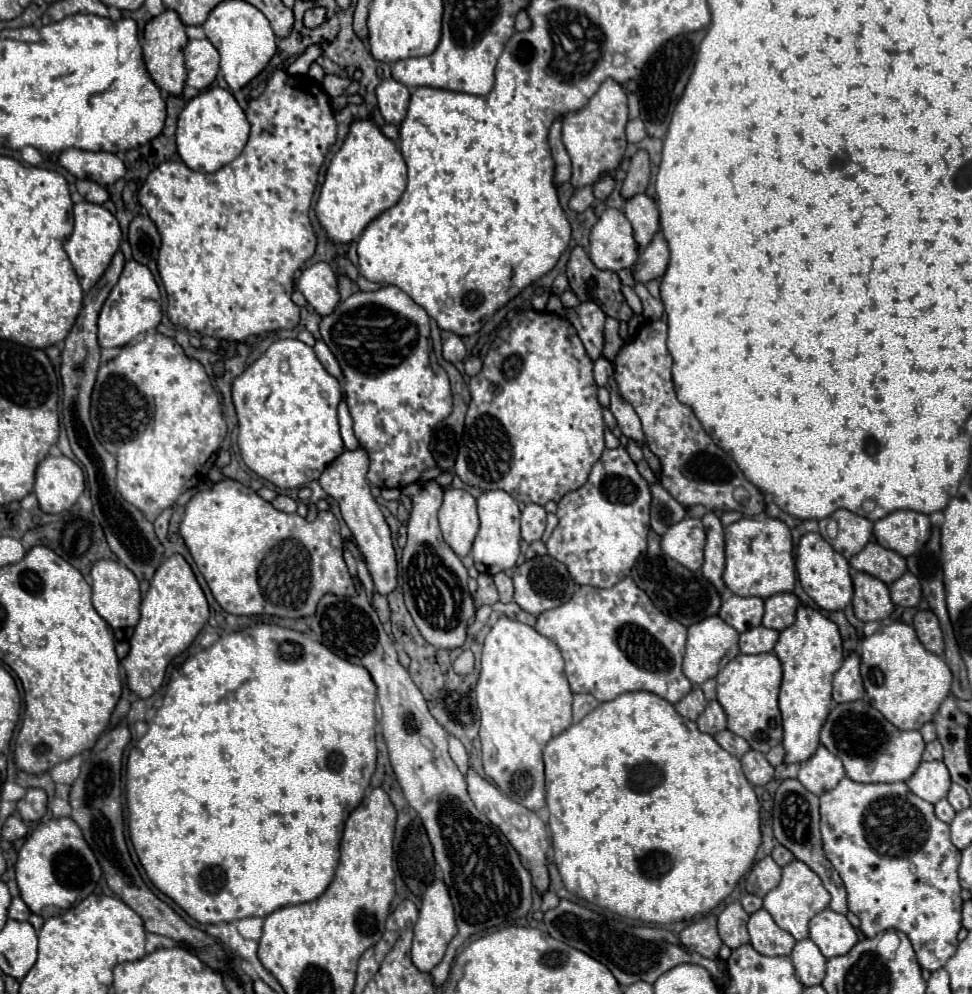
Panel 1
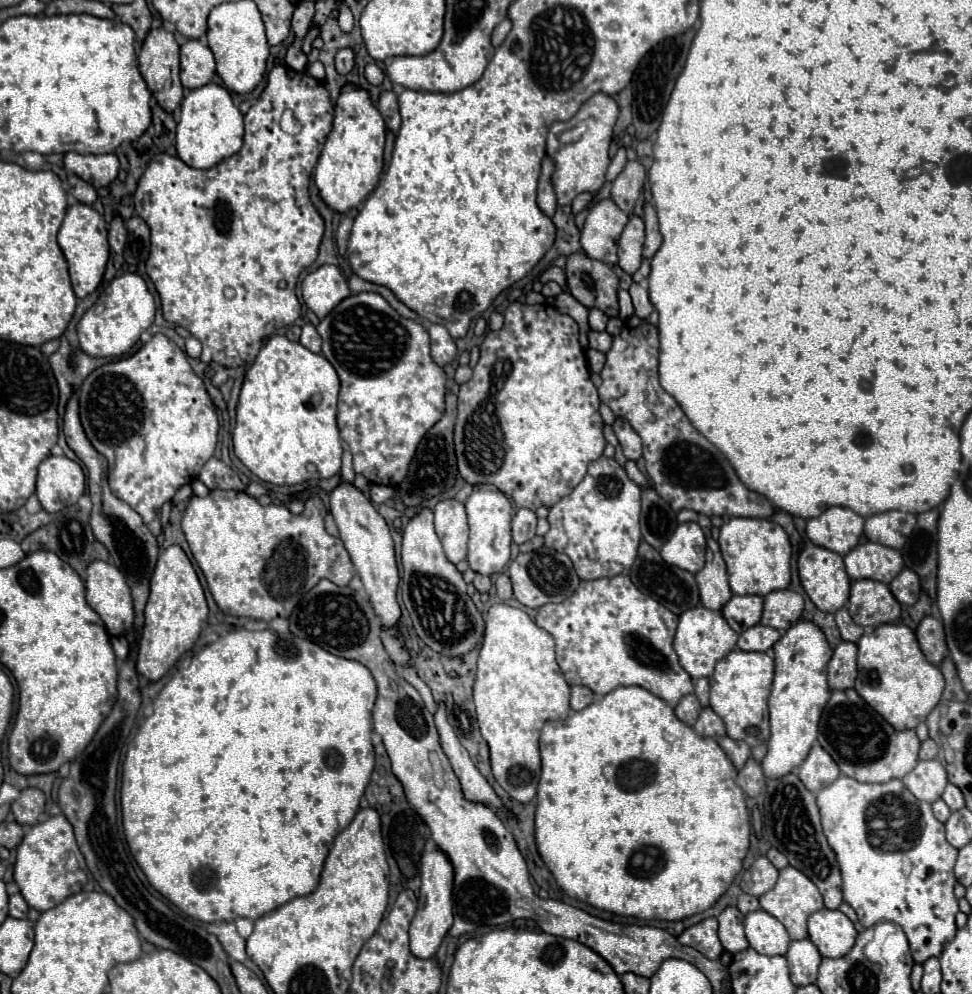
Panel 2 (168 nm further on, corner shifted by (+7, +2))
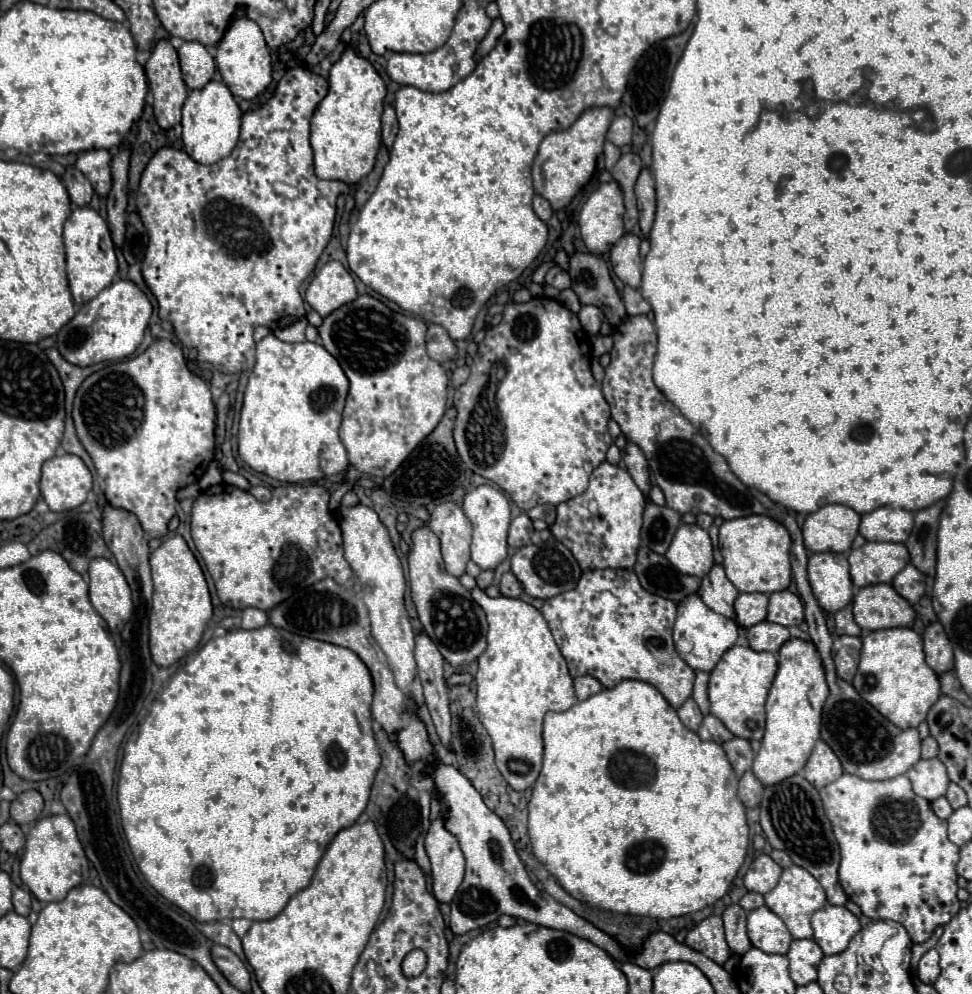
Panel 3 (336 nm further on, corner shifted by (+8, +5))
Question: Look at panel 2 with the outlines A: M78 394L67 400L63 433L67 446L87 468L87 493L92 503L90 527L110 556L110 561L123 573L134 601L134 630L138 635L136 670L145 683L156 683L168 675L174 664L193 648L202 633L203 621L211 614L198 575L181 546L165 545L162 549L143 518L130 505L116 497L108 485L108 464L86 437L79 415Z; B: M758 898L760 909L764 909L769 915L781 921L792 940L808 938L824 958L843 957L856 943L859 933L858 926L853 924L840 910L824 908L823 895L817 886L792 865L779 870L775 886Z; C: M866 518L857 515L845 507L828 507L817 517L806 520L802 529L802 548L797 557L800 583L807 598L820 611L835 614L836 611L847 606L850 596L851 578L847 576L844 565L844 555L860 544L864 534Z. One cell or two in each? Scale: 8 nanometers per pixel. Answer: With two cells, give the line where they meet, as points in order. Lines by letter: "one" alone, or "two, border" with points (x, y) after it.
A: two, border (161, 548), (150, 576), (149, 593), (143, 607), (143, 621), (138, 635)
B: two, border (823, 908), (816, 910), (806, 920), (808, 937)
C: two, border (804, 536), (814, 544), (838, 552), (843, 556)

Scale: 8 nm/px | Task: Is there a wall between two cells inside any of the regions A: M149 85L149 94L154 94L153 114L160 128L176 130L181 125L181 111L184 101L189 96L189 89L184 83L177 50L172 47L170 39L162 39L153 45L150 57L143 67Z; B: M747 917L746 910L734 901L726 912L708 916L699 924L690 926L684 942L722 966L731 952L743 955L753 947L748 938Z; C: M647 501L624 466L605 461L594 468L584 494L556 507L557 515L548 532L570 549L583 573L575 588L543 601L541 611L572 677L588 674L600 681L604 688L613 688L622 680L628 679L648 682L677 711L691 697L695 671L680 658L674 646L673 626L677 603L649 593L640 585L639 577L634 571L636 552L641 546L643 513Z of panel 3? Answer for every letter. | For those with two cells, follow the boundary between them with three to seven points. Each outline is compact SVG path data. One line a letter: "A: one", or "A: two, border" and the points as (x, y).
A: one
B: two, border (721, 914), (725, 941), (731, 951)
C: two, border (633, 570), (631, 568), (606, 567), (583, 571)

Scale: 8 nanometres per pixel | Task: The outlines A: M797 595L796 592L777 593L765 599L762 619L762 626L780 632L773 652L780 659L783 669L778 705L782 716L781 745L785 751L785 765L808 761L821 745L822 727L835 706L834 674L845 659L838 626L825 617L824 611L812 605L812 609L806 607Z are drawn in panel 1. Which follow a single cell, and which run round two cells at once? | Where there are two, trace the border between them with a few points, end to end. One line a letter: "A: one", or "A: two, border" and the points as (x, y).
A: two, border (802, 603), (796, 610), (793, 623), (780, 632)

